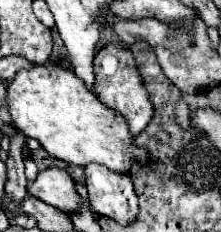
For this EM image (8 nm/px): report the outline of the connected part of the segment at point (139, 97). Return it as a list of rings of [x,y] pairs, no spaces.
[[[118,40],[108,42],[94,58],[94,74],[96,74],[96,82],[94,82],[96,96],[106,106],[118,110],[126,118],[132,136],[138,136],[148,126],[148,122],[150,122],[150,118],[154,114],[154,108],[152,108],[152,102],[148,98],[142,76],[138,72],[138,64],[136,64],[130,48],[124,46],[122,42],[118,42]]]

